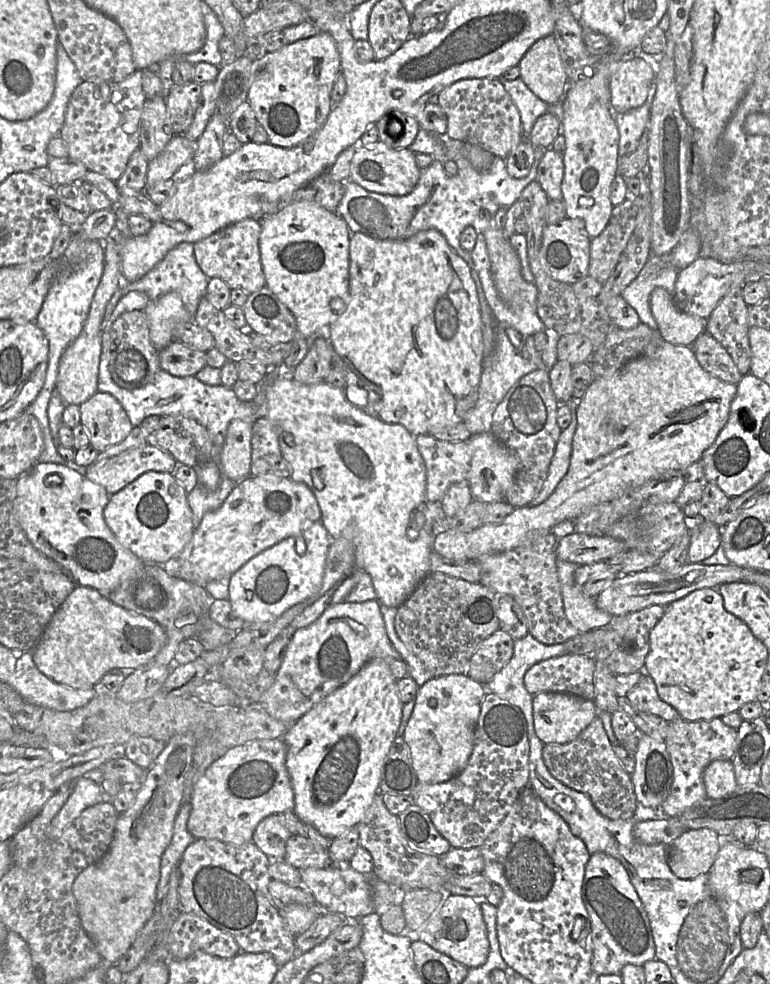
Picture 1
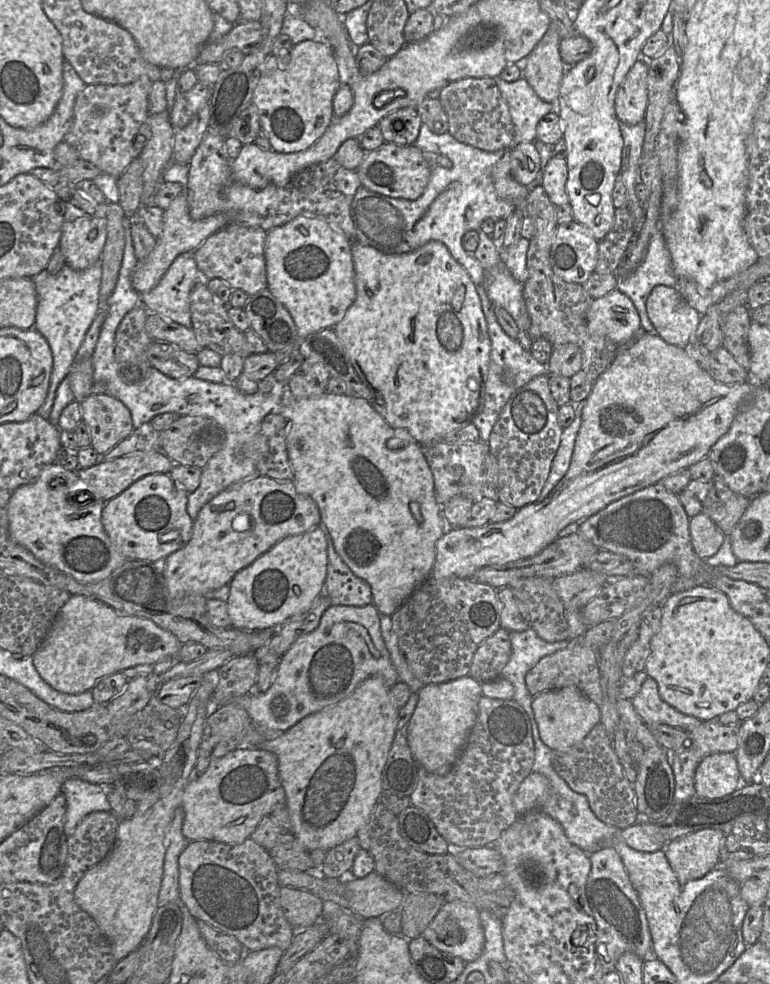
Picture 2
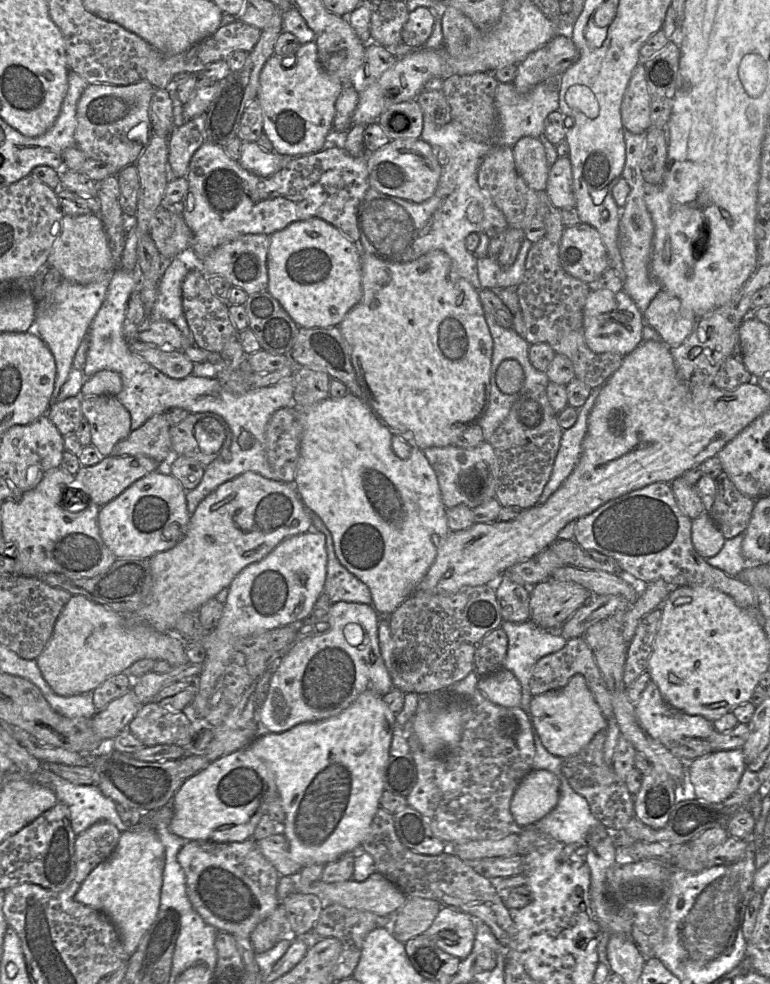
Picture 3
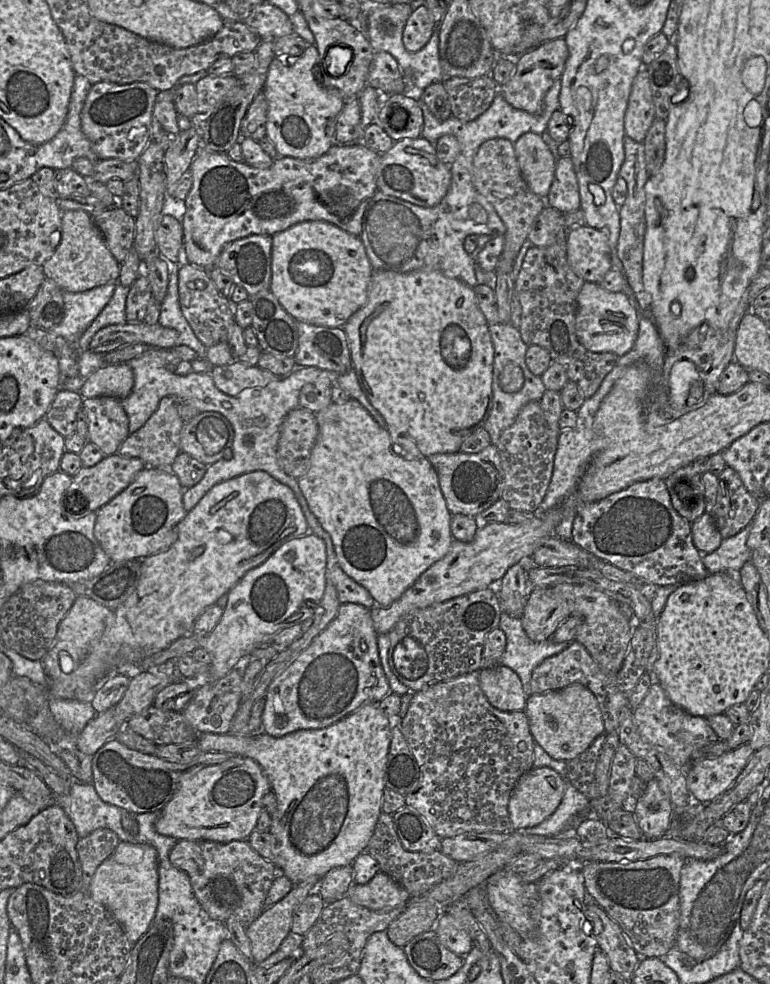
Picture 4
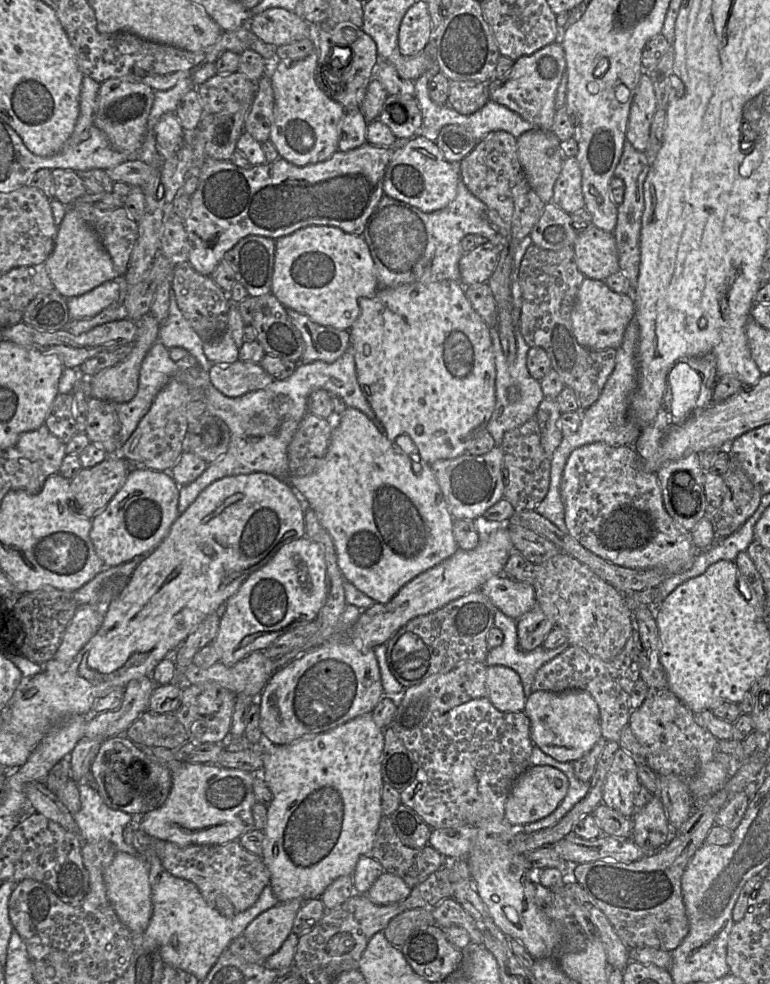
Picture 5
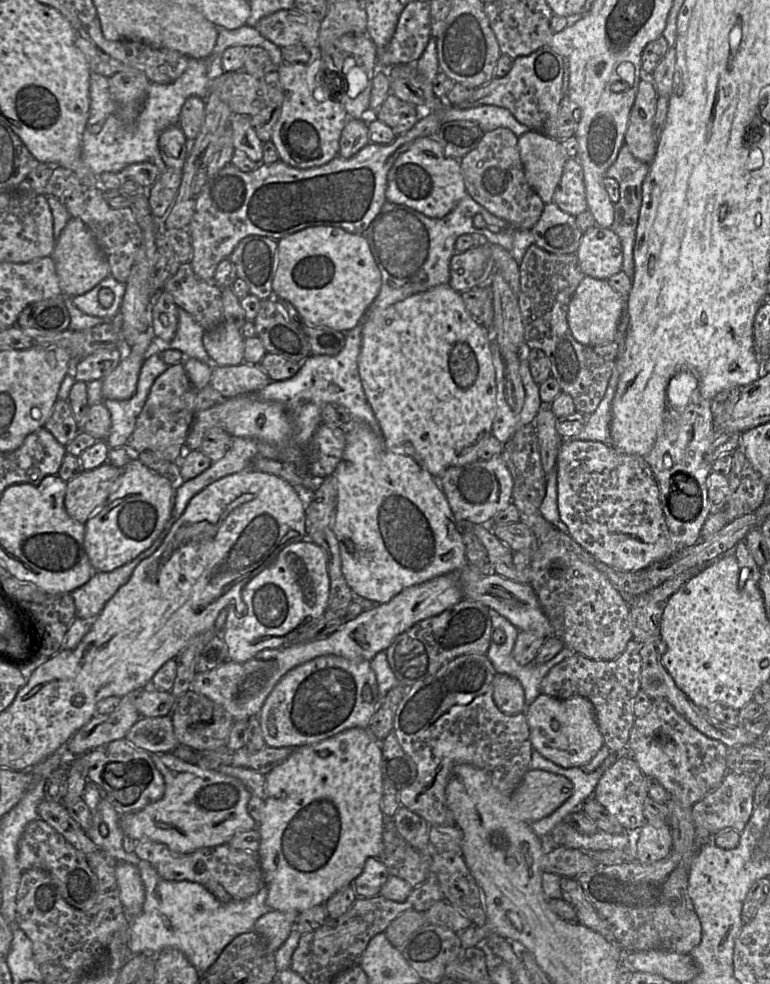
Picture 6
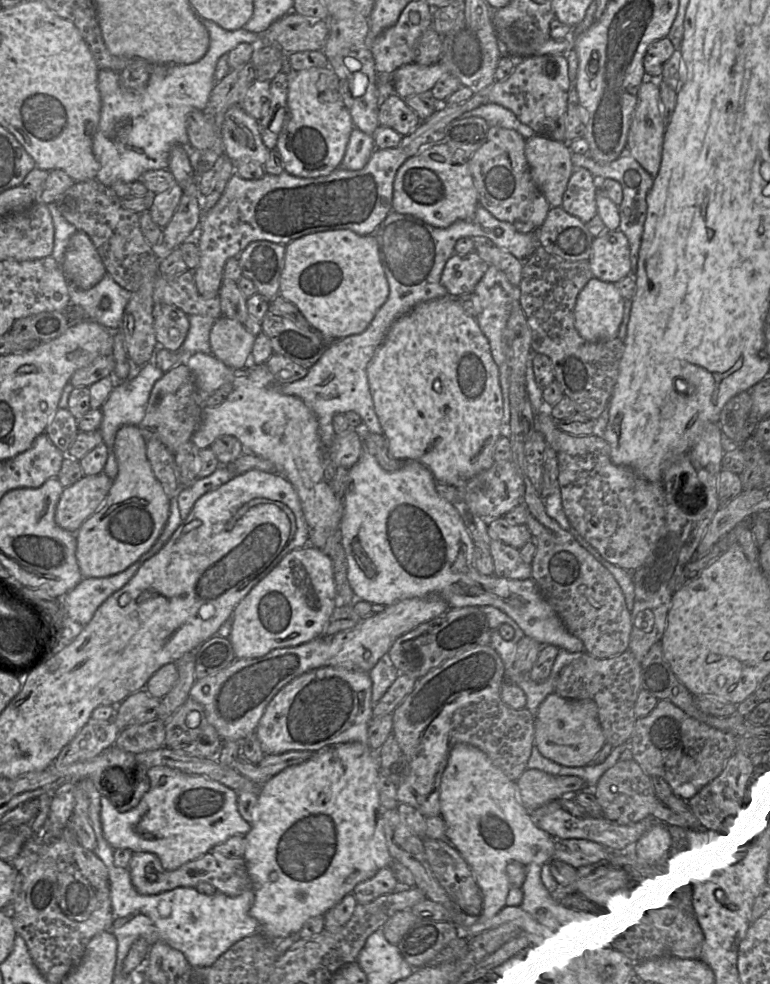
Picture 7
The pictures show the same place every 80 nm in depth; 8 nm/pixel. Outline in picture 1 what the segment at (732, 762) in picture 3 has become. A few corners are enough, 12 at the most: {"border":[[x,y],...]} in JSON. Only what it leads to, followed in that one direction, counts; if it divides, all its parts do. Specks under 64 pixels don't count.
{"border":[[732,761],[711,762],[703,772],[708,798],[733,793],[738,784]]}

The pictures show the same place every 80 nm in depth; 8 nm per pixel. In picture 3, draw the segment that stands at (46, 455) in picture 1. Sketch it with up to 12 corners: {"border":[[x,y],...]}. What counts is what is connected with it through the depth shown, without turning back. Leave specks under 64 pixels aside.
{"border":[[109,278],[62,279],[36,303],[34,331],[51,351],[51,404],[98,312]]}

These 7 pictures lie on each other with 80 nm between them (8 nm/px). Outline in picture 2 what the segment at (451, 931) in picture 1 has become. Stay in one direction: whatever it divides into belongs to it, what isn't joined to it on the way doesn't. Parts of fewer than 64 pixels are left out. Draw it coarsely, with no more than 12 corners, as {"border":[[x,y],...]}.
{"border":[[445,902],[422,936],[465,963],[485,942],[472,903]]}

